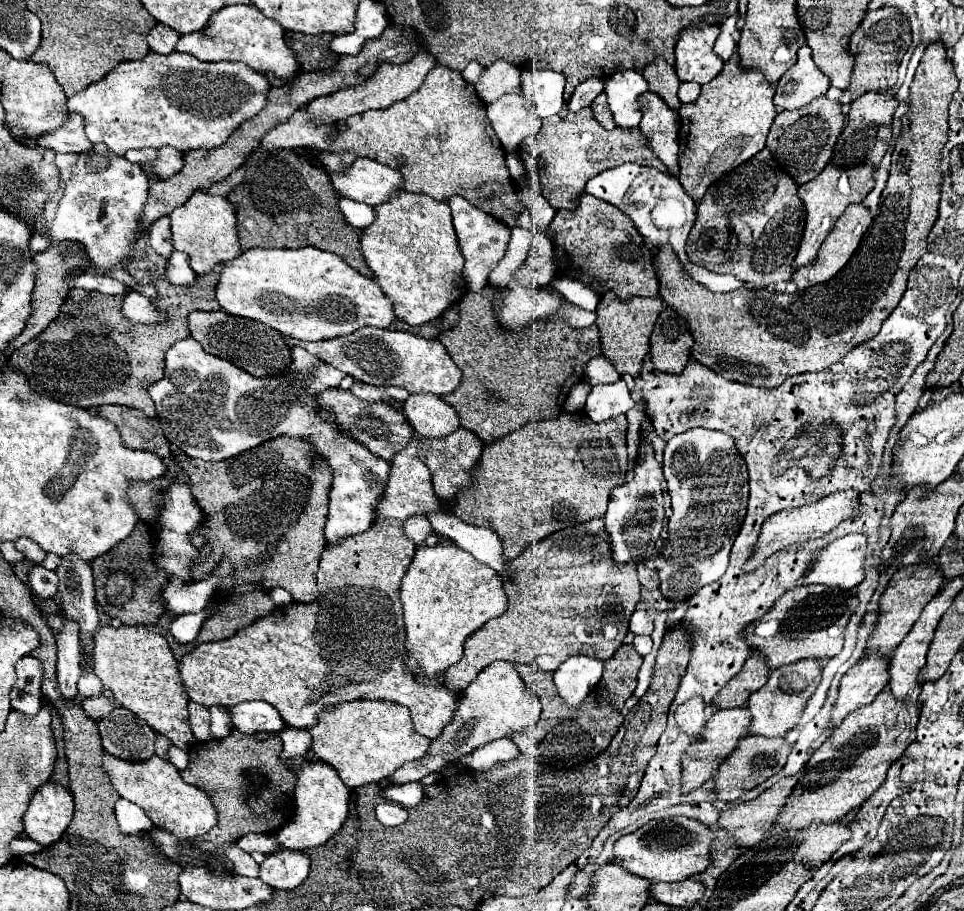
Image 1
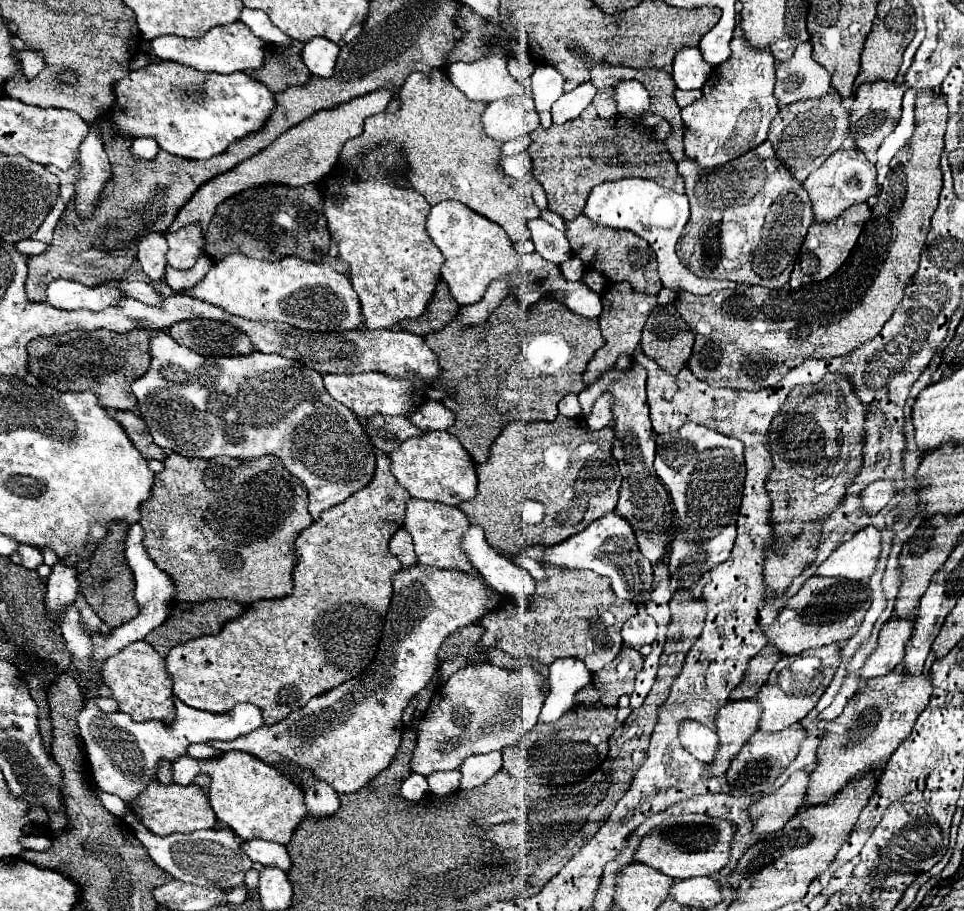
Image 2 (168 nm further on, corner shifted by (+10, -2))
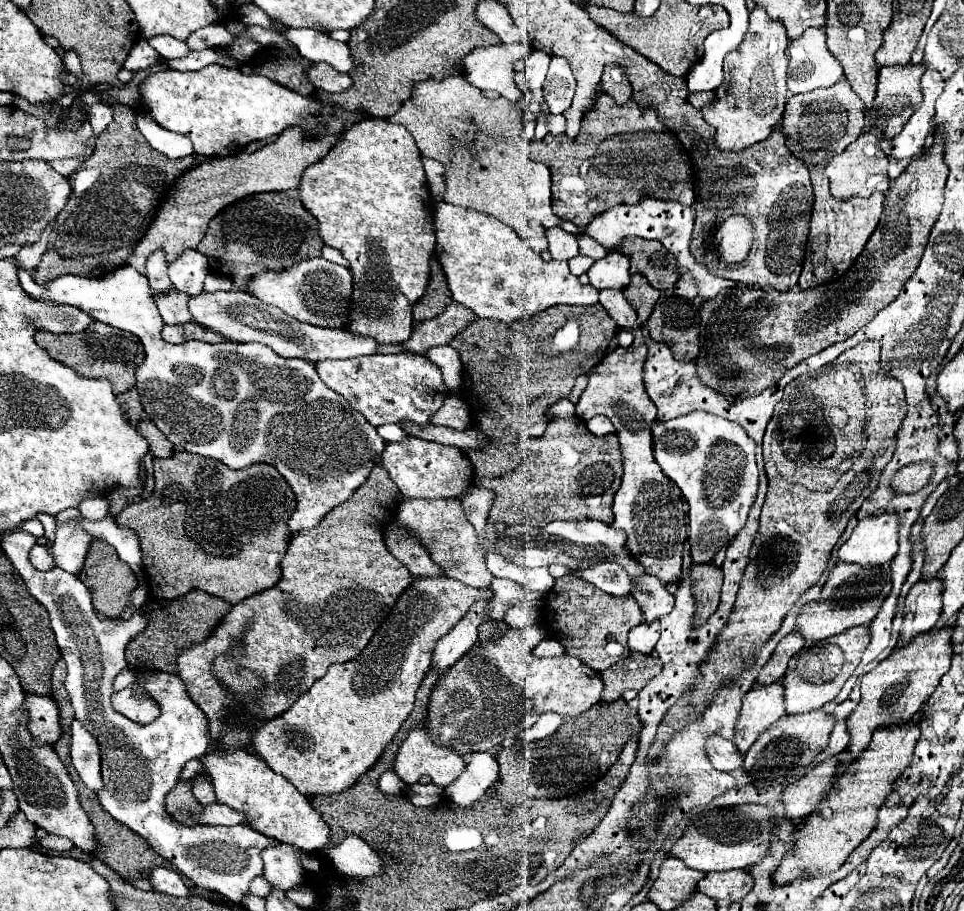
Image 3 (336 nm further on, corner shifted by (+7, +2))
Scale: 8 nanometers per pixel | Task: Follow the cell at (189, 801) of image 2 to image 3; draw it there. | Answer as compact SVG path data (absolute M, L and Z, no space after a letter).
M213 803L213 805L203 809L201 821L205 821L205 825L227 825L227 827L233 827L233 825L245 825L247 817L243 817L243 813L239 813L239 811L231 809L231 807L225 807L221 803Z

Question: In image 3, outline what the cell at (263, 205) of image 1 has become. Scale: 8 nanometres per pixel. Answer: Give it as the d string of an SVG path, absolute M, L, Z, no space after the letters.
M299 191L259 193L235 201L209 223L205 237L195 251L209 259L209 271L229 277L235 287L247 289L249 277L263 271L289 269L295 263L321 255L323 241L317 233L315 217L303 209Z

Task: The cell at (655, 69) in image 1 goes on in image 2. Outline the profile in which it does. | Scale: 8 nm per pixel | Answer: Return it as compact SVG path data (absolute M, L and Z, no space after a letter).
M590 65L590 81L596 87L610 87L620 79L636 79L650 93L652 113L664 117L672 125L672 133L664 141L670 155L678 163L690 199L690 219L684 235L678 239L678 257L698 277L728 279L748 285L782 287L794 267L806 231L812 225L812 205L802 183L782 167L768 141L746 155L718 167L700 169L684 159L680 107L674 101L674 81L664 69L630 69L612 65Z

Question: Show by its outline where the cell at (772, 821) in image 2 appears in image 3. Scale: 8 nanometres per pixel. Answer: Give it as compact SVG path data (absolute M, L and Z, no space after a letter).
M829 757L817 767L809 767L809 773L805 777L783 791L783 807L789 819L805 819L819 809L819 803L833 787L833 781L839 773L839 763L841 761L837 757Z

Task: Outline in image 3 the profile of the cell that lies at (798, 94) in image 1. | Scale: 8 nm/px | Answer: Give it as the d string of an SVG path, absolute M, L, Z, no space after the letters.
M823 27L807 29L799 39L791 41L787 47L789 57L789 71L787 71L787 85L791 93L807 93L817 87L831 87L843 77L843 67L827 49L827 37Z

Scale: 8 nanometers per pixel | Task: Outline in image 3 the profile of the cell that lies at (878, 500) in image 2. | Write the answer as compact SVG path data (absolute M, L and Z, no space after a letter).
M929 461L911 463L897 471L893 479L893 489L897 493L917 493L931 481L931 477L933 477L933 463Z

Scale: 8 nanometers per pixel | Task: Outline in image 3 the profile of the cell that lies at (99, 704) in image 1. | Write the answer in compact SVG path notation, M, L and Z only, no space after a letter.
M129 685L121 691L117 691L113 697L111 697L111 703L113 703L113 709L119 711L121 715L125 715L127 719L135 721L135 723L151 723L159 717L161 709L157 705L155 699L149 699L145 695L141 695L139 691L133 693L133 687L135 685Z

